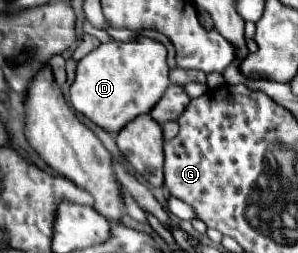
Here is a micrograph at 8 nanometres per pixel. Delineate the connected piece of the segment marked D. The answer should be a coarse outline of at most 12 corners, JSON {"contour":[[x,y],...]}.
{"contour":[[100,43],[78,63],[70,101],[118,133],[170,85],[166,47]]}

